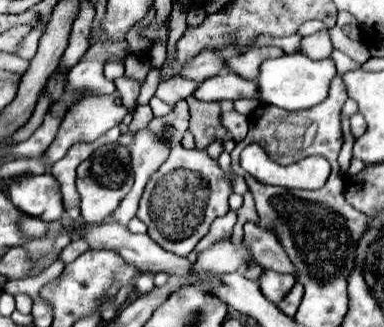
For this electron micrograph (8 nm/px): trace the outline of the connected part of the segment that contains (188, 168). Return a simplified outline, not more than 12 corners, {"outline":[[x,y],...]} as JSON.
{"outline":[[178,144],[136,216],[188,256],[230,210],[230,180]]}

